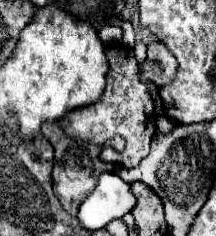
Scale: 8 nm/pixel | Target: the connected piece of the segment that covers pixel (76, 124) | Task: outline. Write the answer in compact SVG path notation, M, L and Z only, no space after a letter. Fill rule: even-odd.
M112 45L106 49L106 57L110 63L110 71L108 71L108 85L106 85L106 91L100 97L100 101L72 111L58 125L72 139L90 141L94 145L104 145L104 141L112 139L114 135L124 137L126 149L122 153L110 153L110 161L120 163L122 167L130 169L130 167L136 167L150 151L150 141L156 135L154 105L152 105L148 87L138 77L138 61L136 61L132 49L126 49L122 45Z

